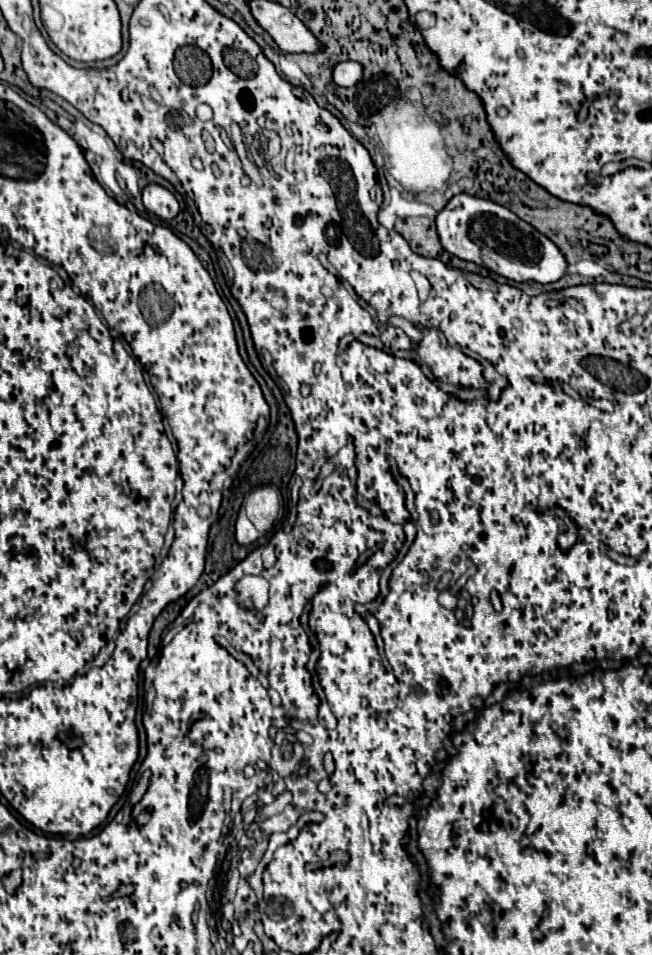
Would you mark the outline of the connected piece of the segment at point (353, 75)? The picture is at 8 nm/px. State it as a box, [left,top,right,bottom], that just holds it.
[334,61,364,87]

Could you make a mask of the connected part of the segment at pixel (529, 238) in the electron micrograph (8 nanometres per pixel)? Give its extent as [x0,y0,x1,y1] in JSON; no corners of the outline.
[436,193,568,285]

